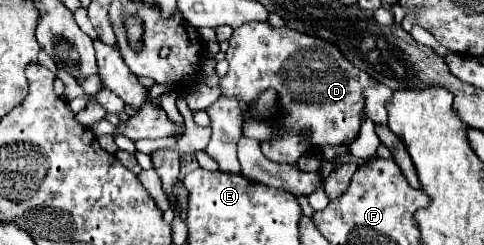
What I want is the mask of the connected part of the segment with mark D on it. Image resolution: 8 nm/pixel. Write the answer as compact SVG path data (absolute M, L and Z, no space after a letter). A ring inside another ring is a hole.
M257 21L233 31L225 59L229 61L229 73L219 81L221 97L253 105L263 91L273 89L277 93L279 113L269 119L277 137L261 143L261 151L269 161L293 165L313 149L347 145L359 135L361 117L365 115L363 93L377 81L367 71L357 69L335 43L289 27L273 27L269 21Z

